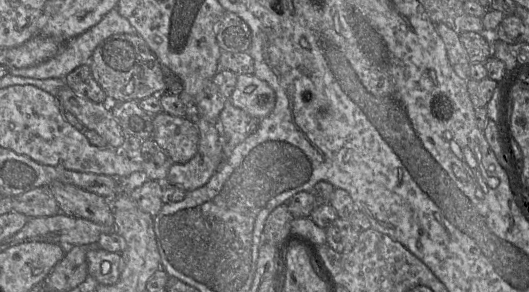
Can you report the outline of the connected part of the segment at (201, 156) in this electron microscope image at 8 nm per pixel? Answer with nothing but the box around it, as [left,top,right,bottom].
[166,114,228,192]

